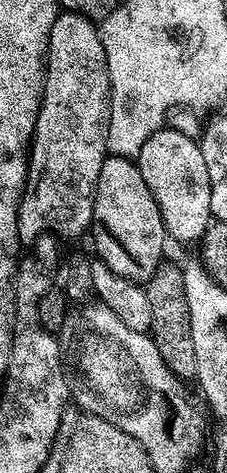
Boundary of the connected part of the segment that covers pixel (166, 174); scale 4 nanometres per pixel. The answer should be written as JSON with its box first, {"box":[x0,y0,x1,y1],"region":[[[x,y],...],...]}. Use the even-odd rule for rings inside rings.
{"box":[135,128,211,243],"region":[[[158,128],[141,145],[135,161],[143,180],[147,180],[147,188],[151,188],[151,196],[155,196],[155,204],[159,204],[166,235],[172,241],[174,238],[177,242],[196,243],[203,237],[211,221],[211,180],[207,176],[200,141],[196,137],[188,138],[185,133],[181,128]]]}

